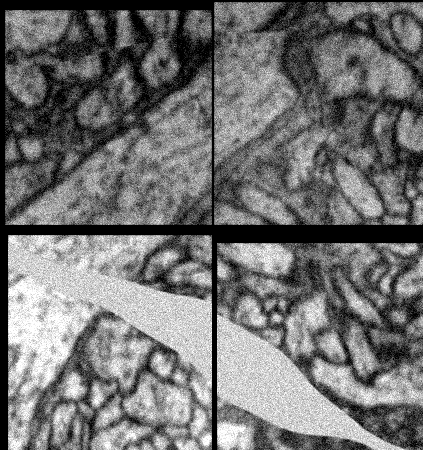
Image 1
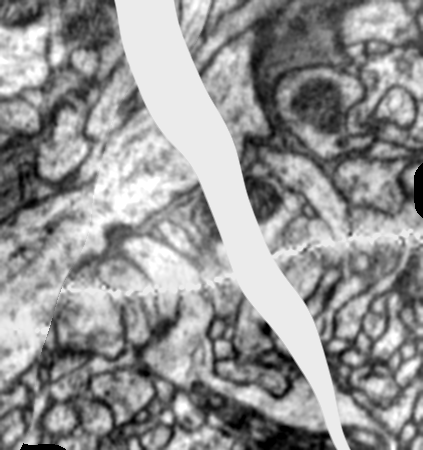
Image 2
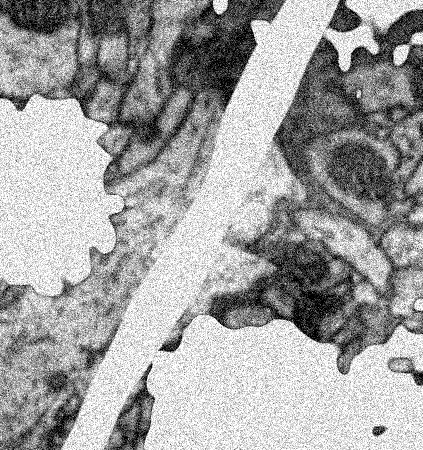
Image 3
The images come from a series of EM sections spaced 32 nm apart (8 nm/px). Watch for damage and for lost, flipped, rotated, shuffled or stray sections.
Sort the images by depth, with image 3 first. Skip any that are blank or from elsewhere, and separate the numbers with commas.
3, 2, 1

